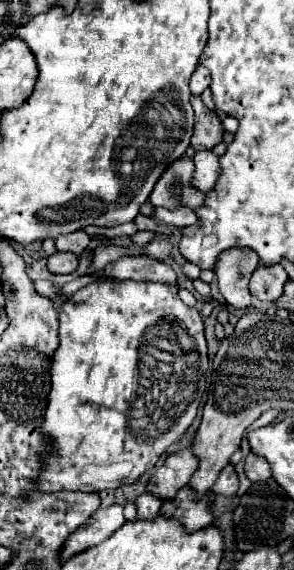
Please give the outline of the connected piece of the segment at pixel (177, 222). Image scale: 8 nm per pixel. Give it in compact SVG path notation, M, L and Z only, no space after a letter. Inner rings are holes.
M155 207L155 209L153 209L153 215L155 215L157 219L161 219L161 221L171 223L171 225L181 227L181 229L199 223L199 217L195 215L195 211L185 209L185 207L181 207L181 209L173 209L173 211L167 211L167 209L163 209L163 207Z

